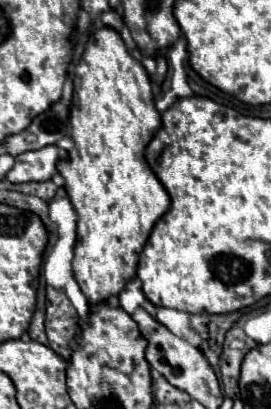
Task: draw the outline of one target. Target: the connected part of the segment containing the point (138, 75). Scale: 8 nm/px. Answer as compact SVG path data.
M103 27L103 29L97 29L97 31L89 37L89 41L87 41L87 45L85 45L85 51L83 51L83 55L81 55L81 61L75 65L75 75L73 75L71 137L73 137L73 141L75 141L75 147L69 151L69 159L67 159L67 161L59 161L59 163L57 163L57 171L59 171L59 173L63 175L63 179L65 179L65 191L67 191L69 199L71 199L75 211L77 211L77 245L75 245L75 257L73 257L73 273L75 273L75 279L77 279L77 283L79 283L83 295L87 297L89 305L101 305L101 303L105 303L107 299L119 295L119 293L125 289L125 285L137 275L137 263L139 263L139 255L141 255L141 251L143 251L143 245L147 243L149 233L151 233L155 221L157 221L161 215L165 215L167 209L169 209L169 205L171 205L169 193L165 191L165 187L161 185L161 181L155 177L155 173L151 171L151 167L147 165L147 159L145 159L145 147L149 145L149 141L153 139L153 135L155 135L159 129L161 129L161 115L159 115L159 111L155 109L151 79L149 79L147 71L143 69L141 63L137 63L137 61L129 55L129 51L127 51L123 39L119 37L119 33L117 33L115 29L105 29L105 27Z

